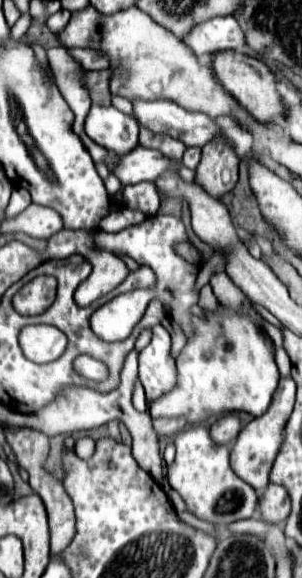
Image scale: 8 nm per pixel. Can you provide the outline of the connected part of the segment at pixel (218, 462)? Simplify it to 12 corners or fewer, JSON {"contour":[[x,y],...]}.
{"contour":[[209,425],[175,437],[167,467],[189,511],[213,525],[253,517],[235,475]]}

